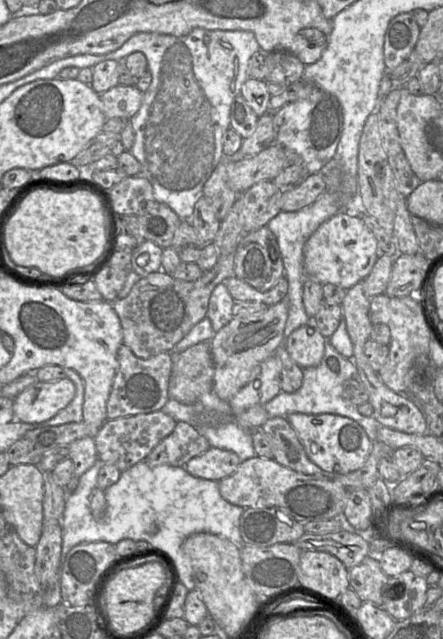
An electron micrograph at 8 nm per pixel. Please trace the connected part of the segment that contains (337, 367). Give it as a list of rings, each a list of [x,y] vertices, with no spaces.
[[[327,340],[321,362],[314,367],[303,369],[303,381],[300,388],[293,393],[279,392],[273,399],[263,405],[269,417],[287,417],[292,413],[303,414],[338,414],[356,421],[372,441],[377,441],[378,428],[382,425],[372,416],[364,416],[358,411],[358,405],[344,398],[343,383],[357,377],[357,369],[351,358],[345,358]]]

